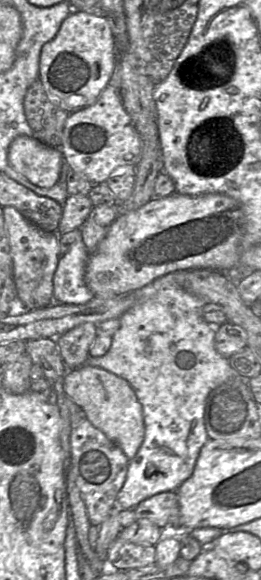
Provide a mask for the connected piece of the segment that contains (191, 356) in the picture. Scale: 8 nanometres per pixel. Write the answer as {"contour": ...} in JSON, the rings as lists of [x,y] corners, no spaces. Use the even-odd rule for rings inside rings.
{"contour":[[[168,273],[136,290],[134,306],[119,319],[120,328],[112,336],[109,351],[101,357],[89,357],[86,365],[108,370],[129,382],[142,405],[145,435],[136,456],[129,461],[126,481],[117,495],[117,512],[134,509],[143,500],[156,494],[177,489],[194,472],[201,448],[209,439],[204,411],[209,394],[218,386],[238,375],[228,358],[215,348],[215,327],[203,318],[205,300],[188,293],[175,283],[174,273]]]}

